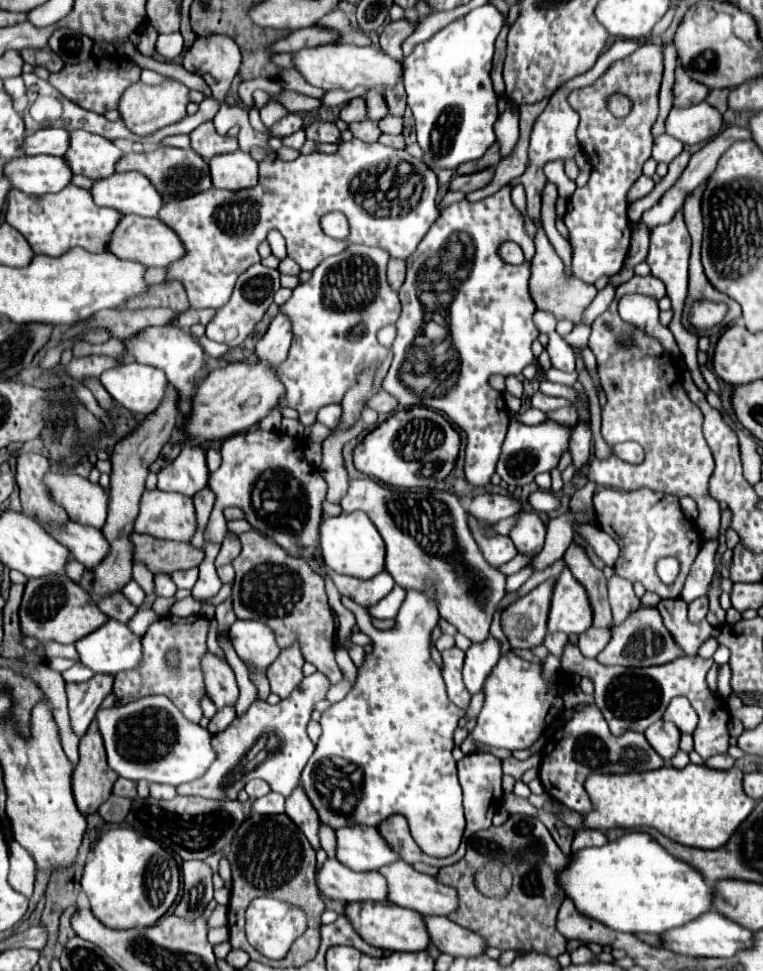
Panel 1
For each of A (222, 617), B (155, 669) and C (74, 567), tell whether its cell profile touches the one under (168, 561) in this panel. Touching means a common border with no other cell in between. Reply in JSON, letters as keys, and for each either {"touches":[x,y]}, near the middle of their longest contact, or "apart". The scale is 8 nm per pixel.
{"A":"apart","B":"apart","C":"apart"}

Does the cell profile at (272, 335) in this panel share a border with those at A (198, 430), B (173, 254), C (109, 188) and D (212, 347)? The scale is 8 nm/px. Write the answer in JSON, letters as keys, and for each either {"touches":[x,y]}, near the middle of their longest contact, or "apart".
{"A":{"touches":[268,362]},"B":"apart","C":"apart","D":"apart"}

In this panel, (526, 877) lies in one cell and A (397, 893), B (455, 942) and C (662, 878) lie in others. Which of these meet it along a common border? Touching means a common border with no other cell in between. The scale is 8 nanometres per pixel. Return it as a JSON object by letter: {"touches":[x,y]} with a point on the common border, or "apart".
{"A":{"touches":[455,888]},"B":{"touches":[469,930]},"C":{"touches":[560,877]}}

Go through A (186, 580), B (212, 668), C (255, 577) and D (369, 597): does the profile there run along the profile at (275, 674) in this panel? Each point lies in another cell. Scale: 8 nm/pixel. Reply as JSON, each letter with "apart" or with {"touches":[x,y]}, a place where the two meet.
{"A":"apart","B":"apart","C":{"touches":[298,649]},"D":"apart"}

